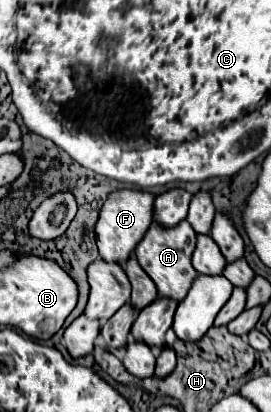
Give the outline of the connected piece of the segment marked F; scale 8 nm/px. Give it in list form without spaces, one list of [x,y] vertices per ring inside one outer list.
[[[122,189],[122,191],[114,191],[108,195],[102,211],[100,211],[100,219],[96,223],[96,239],[98,239],[98,251],[100,257],[106,263],[118,263],[124,265],[130,255],[134,253],[136,245],[140,243],[140,239],[144,237],[144,233],[150,227],[150,219],[152,219],[152,203],[154,203],[154,195],[146,193],[146,191],[132,191],[132,189]]]

